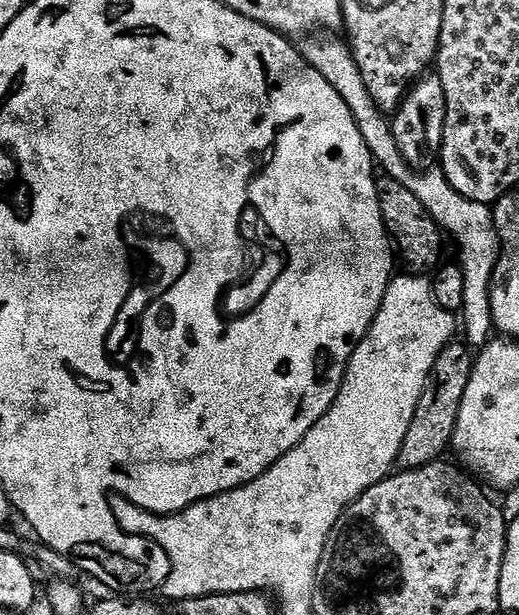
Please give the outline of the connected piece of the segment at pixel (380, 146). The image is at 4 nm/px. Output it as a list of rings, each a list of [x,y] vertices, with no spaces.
[[[326,37],[323,43],[310,43],[314,41],[306,41],[301,44],[300,50],[302,56],[311,63],[316,69],[316,73],[320,73],[320,77],[324,77],[324,81],[328,81],[328,85],[332,85],[332,89],[336,89],[336,93],[340,93],[340,97],[344,97],[344,105],[348,105],[348,109],[352,109],[352,117],[356,121],[356,129],[360,129],[360,137],[364,137],[364,145],[368,145],[368,149],[372,153],[375,164],[379,168],[382,167],[389,178],[400,181],[400,185],[404,185],[412,193],[416,193],[416,201],[420,201],[420,205],[424,205],[424,209],[428,211],[434,218],[439,230],[447,240],[454,242],[454,247],[458,250],[456,262],[464,273],[464,305],[460,312],[460,318],[466,322],[465,342],[471,348],[481,349],[490,342],[495,334],[494,318],[492,317],[492,301],[490,300],[490,285],[494,281],[494,267],[498,264],[498,256],[500,244],[498,242],[498,232],[494,230],[494,213],[493,210],[485,203],[477,203],[471,199],[465,199],[460,193],[456,193],[456,189],[452,189],[452,185],[446,179],[445,173],[440,169],[428,171],[414,171],[404,161],[401,156],[400,149],[397,148],[396,137],[393,136],[391,120],[388,118],[387,112],[381,111],[372,101],[372,97],[368,93],[368,85],[364,85],[364,77],[360,73],[360,69],[354,60],[354,54],[350,52],[349,46],[345,42],[338,42],[334,37]]]

